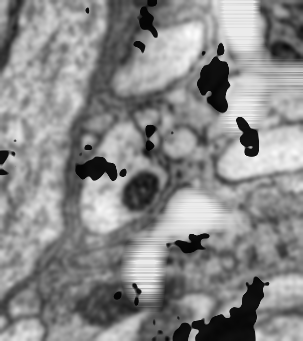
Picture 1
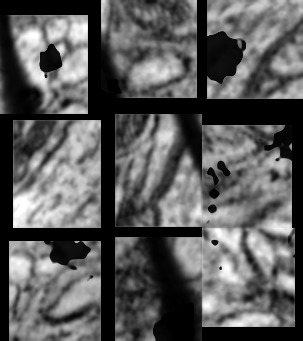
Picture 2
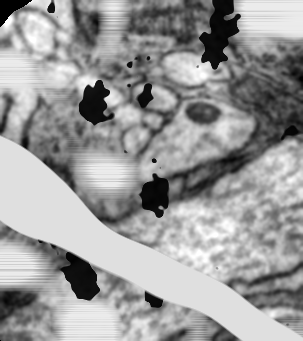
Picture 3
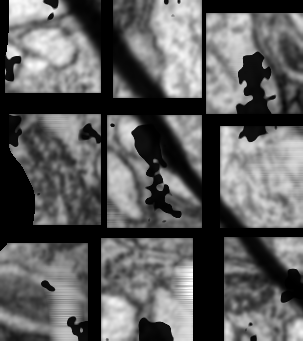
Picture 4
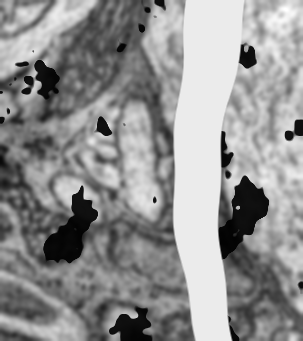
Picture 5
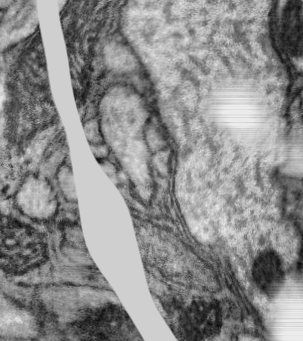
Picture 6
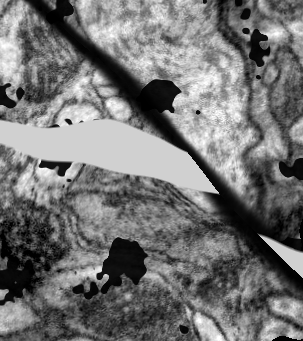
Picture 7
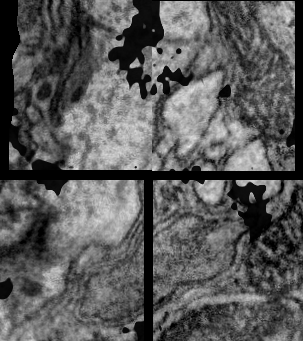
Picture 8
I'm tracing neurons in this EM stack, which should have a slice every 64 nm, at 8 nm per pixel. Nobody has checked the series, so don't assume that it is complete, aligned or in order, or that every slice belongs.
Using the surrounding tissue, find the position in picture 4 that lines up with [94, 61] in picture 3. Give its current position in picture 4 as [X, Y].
[73, 87]

